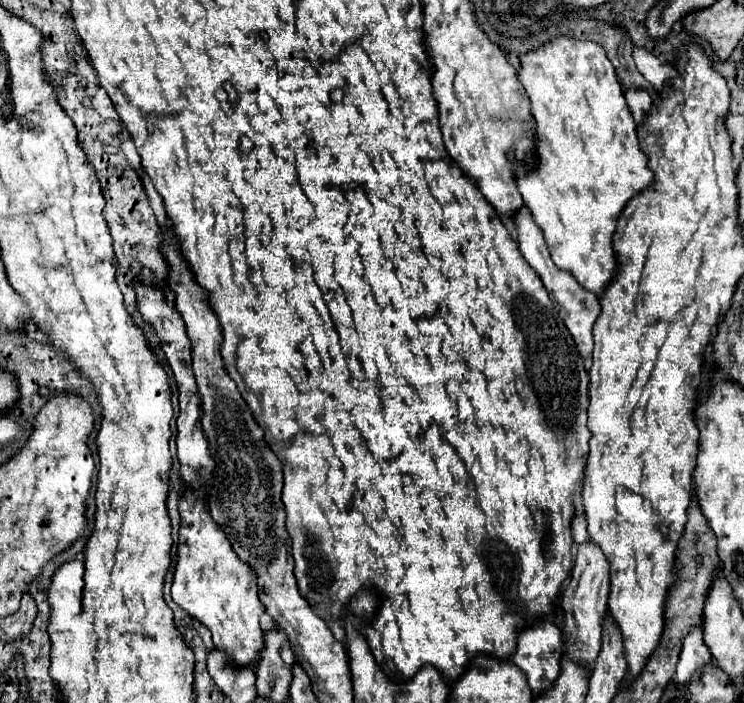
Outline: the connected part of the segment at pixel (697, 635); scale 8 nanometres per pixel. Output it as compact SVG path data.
M691 629L691 633L683 641L681 657L677 663L677 673L675 673L675 683L679 687L689 685L693 675L703 671L711 663L711 651L703 643L703 631L701 629Z

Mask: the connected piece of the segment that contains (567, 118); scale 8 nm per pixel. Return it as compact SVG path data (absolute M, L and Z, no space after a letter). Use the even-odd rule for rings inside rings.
M557 37L551 43L529 51L521 57L519 81L531 99L531 113L537 123L537 167L529 171L515 171L519 193L531 211L533 221L545 235L553 263L559 269L569 271L581 287L601 295L619 269L611 241L617 219L633 195L653 187L655 173L647 167L647 155L641 151L637 125L611 61L601 45L593 41Z

